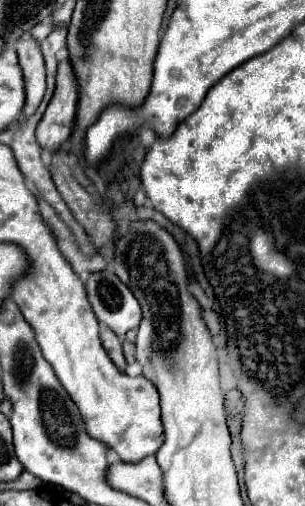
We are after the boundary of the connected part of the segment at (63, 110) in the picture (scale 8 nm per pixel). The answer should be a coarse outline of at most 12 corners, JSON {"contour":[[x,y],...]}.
{"contour":[[71,62],[57,70],[55,94],[37,126],[55,152],[75,126],[79,84]]}

